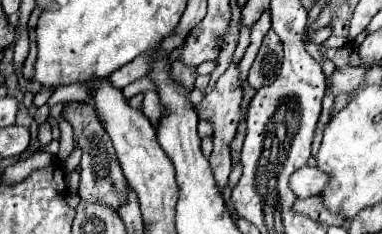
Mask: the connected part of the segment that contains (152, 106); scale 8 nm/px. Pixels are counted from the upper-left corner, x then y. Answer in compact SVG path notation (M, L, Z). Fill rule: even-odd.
M153 90L143 92L143 106L141 106L141 110L149 116L151 124L155 126L155 122L157 122L157 118L159 118L159 114L161 114L161 104L159 104L157 94L155 94Z

